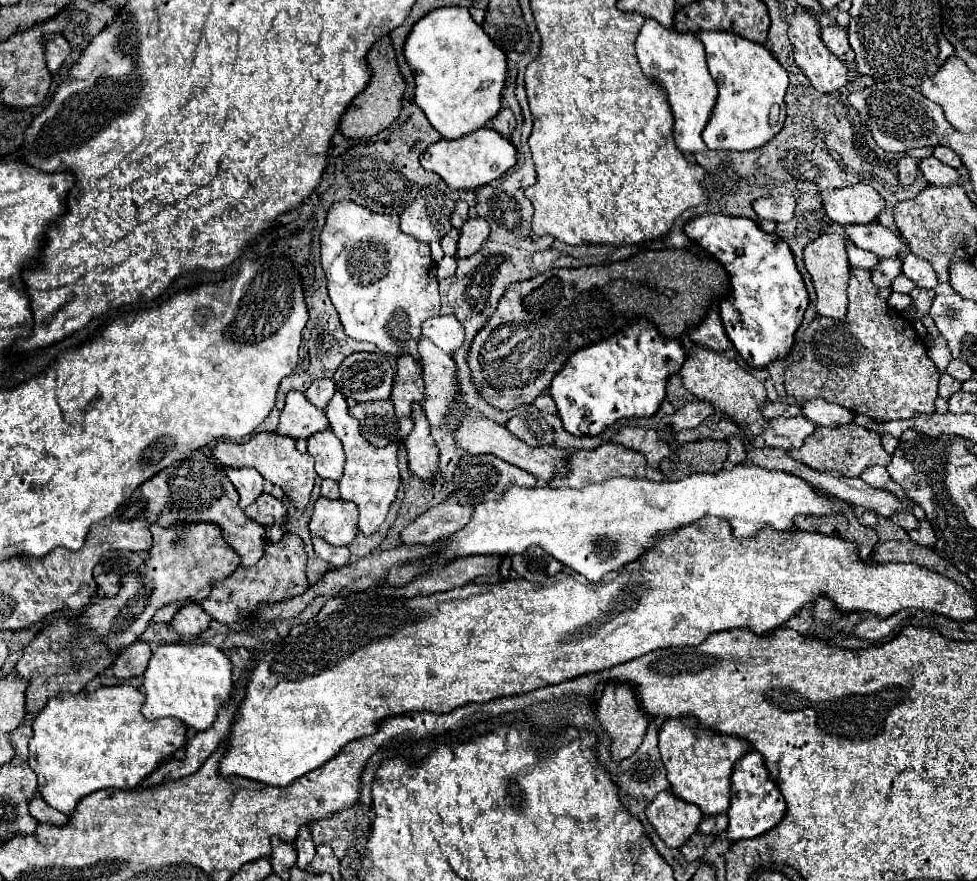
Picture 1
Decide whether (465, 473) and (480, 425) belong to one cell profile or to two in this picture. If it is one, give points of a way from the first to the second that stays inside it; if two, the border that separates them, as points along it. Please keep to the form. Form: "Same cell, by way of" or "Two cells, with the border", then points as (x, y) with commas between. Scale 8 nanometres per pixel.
Two cells, with the border (466, 454), (493, 454), (506, 462), (515, 464), (518, 468), (523, 468), (526, 472), (530, 472), (530, 474), (537, 478), (539, 483)

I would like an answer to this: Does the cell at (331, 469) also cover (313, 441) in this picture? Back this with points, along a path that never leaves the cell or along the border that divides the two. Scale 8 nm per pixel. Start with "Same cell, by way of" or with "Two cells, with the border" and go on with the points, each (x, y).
Same cell, by way of (323, 455)

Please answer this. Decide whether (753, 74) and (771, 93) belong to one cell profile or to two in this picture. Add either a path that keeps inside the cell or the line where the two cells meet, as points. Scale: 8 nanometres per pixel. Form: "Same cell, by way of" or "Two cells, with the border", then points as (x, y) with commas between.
Same cell, by way of (758, 87)

